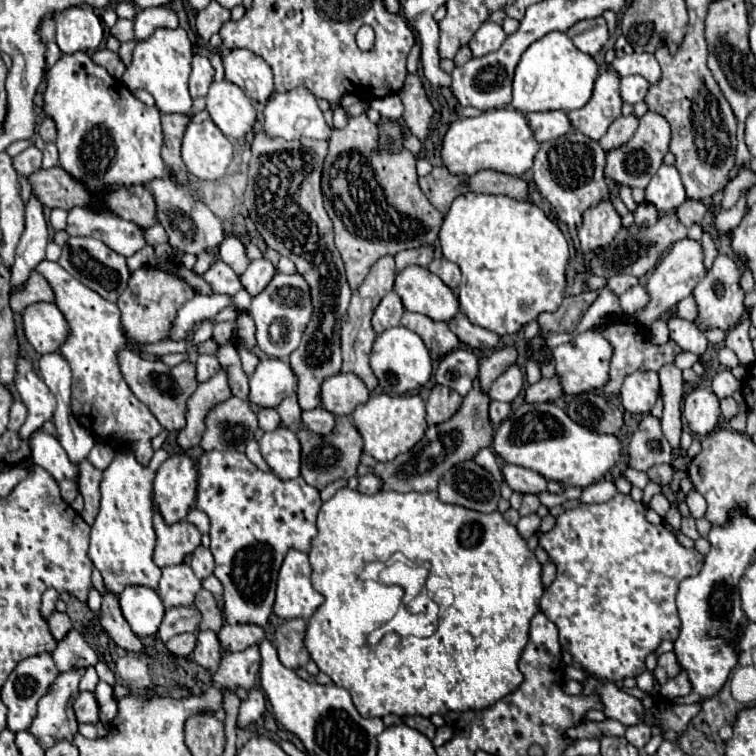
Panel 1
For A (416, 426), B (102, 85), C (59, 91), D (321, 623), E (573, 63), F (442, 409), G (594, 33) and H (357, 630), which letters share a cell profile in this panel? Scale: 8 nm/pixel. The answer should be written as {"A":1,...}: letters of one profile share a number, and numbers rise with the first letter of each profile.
{"A":1,"B":2,"C":2,"D":3,"E":4,"F":5,"G":6,"H":3}

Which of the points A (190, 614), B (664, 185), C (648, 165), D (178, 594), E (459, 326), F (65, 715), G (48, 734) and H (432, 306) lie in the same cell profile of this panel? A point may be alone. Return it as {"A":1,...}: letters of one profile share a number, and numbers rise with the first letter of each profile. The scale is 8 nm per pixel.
{"A":1,"B":2,"C":3,"D":4,"E":5,"F":6,"G":6,"H":7}

